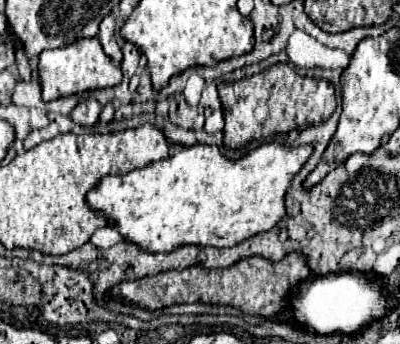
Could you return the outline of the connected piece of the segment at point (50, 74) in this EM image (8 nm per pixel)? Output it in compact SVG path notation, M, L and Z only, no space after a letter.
M96 38L78 40L70 46L42 52L38 72L40 72L44 102L50 102L60 96L68 96L68 94L80 94L86 90L118 86L122 82L122 70L110 60L110 56L106 56L106 52L102 52L102 46L98 44Z

